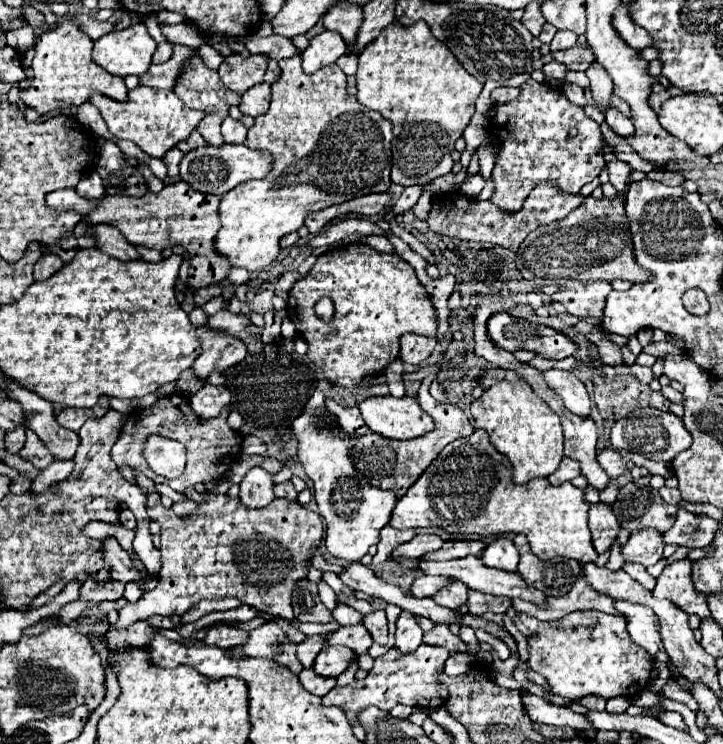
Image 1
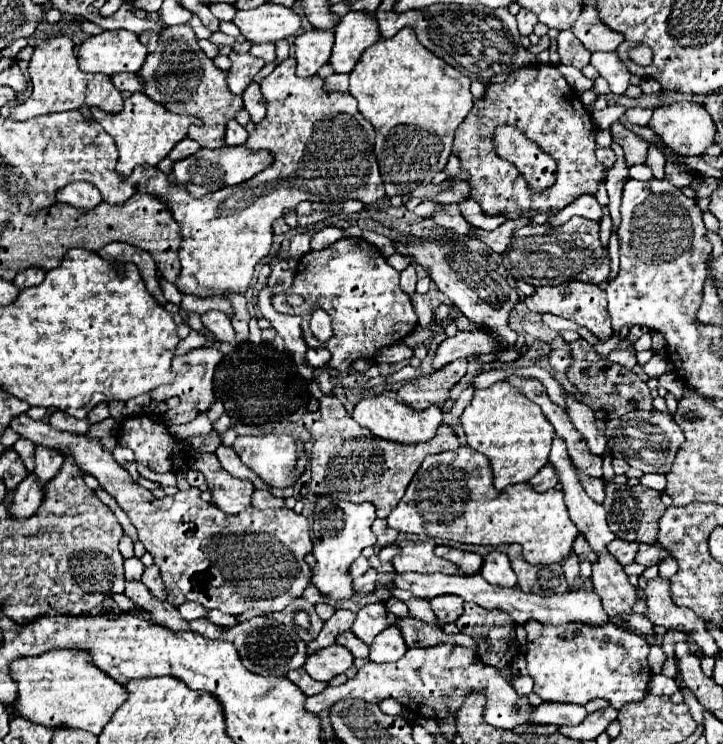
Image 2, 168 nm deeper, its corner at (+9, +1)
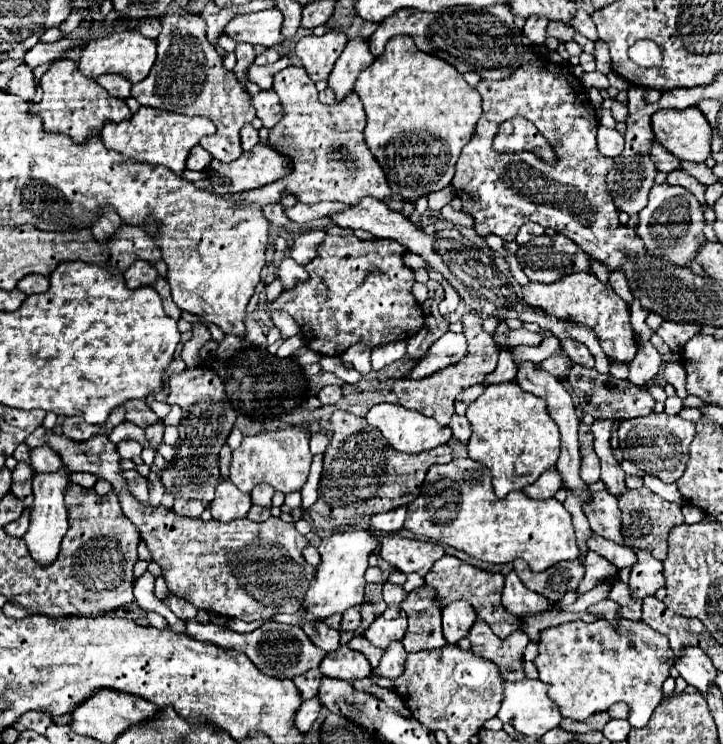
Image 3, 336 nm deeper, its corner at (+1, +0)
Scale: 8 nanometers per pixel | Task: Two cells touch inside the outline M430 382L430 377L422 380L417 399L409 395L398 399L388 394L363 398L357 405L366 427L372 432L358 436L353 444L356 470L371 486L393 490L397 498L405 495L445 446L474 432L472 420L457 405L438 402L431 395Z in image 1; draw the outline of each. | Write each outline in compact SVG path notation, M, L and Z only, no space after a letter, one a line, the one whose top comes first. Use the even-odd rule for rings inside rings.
M431 378L422 380L417 395L419 405L425 413L429 414L434 421L434 428L422 435L409 440L386 439L377 433L371 432L367 435L358 436L352 451L355 459L356 470L366 478L371 486L384 490L393 490L397 498L402 497L407 489L417 481L426 467L449 445L451 441L459 438L467 438L474 432L472 420L457 405L449 402L438 402L430 393Z
M393 395L363 398L359 403L361 416L370 431L393 440L422 437L434 428L434 421L425 413L415 397Z

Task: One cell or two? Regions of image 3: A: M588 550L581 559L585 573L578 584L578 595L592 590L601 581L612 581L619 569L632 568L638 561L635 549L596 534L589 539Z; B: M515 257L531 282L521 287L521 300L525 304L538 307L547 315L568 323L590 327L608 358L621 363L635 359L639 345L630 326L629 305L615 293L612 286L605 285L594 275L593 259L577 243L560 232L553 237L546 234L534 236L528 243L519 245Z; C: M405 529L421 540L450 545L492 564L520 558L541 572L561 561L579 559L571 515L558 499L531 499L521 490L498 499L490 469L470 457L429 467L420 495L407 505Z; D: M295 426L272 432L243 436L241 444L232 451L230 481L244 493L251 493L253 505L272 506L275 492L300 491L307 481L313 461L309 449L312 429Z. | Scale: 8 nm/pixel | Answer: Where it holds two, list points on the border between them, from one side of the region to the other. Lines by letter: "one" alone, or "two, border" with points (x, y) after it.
A: two, border (589, 550), (593, 550), (606, 558), (618, 569)
B: two, border (593, 274), (578, 271), (565, 274), (549, 283), (531, 282)
C: one
D: two, border (275, 491), (266, 482), (260, 482), (251, 492)

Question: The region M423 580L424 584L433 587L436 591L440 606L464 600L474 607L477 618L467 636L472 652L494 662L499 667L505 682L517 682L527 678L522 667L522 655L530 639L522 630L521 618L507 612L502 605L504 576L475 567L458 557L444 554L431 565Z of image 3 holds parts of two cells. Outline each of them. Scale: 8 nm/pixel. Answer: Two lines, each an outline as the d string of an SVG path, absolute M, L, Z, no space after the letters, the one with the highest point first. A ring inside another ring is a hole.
M444 554L437 559L423 577L424 584L433 587L436 596L440 599L440 606L445 606L453 601L464 600L474 607L477 617L485 621L498 638L504 639L518 629L522 628L521 618L505 610L501 598L505 577L500 573L490 573L462 561L458 557Z
M477 617L467 638L470 640L472 652L494 662L505 682L517 682L527 678L522 667L522 655L530 639L522 628L500 639L485 621Z

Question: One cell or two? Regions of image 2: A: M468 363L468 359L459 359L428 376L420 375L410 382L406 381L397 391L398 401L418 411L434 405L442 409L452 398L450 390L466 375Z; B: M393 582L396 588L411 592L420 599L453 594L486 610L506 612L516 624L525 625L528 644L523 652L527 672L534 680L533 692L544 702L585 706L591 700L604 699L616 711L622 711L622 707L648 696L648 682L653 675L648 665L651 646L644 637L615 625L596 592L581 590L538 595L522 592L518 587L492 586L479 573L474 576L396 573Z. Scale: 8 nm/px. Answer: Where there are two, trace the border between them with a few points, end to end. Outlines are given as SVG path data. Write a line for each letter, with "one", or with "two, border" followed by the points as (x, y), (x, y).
A: one
B: two, border (611, 622), (595, 626), (580, 622), (544, 624), (539, 621), (529, 620), (525, 625)

